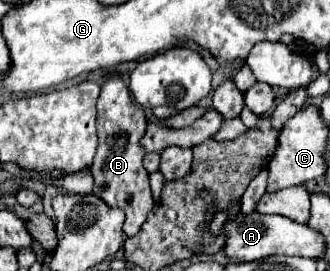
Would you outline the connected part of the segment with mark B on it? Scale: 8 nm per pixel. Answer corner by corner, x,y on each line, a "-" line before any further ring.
110,77
102,85
102,93
98,99
98,151
92,161
90,173
94,175
94,195
104,199
110,207
118,207
126,213
124,233
128,237
134,237
142,229
148,213
154,207
148,171
142,167
144,151
138,143
144,131
144,109
132,99
126,83
120,77

